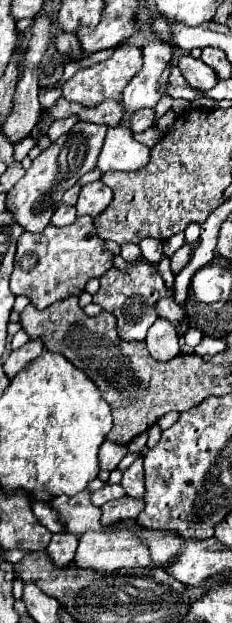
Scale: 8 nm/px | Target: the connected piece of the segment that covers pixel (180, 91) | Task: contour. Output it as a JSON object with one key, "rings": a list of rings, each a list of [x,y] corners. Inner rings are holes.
{"rings":[[[168,86],[168,92],[170,92],[170,96],[174,96],[174,98],[188,98],[189,101],[194,100],[196,96],[202,95],[202,92],[198,92],[190,87],[173,87]]]}

